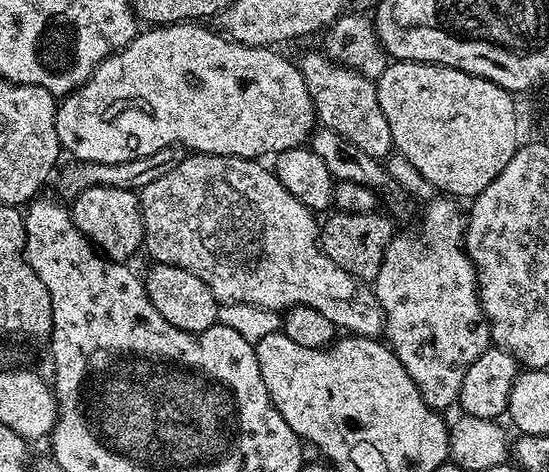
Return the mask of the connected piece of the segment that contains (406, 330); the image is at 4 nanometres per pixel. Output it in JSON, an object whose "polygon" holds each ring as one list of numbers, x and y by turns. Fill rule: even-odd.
{"polygon":[[437,196,427,203,428,206,424,210,424,215,420,218,416,230,408,230,405,234,397,233,390,240,390,244,386,248,386,256,382,256,382,268,378,268,378,276,374,280,374,293,378,304,384,313,384,333,387,345,391,346,392,351,398,356,398,360,402,364,402,368,406,368,406,372,410,376,410,380,414,380,414,384,418,388,418,392,422,396,422,400,426,405,437,412,447,411,447,406,455,407,460,397,460,389,462,388,462,380,466,376,466,368,470,368,470,364,474,364,474,360,478,360,478,356,482,356,484,350,490,346,490,331,488,329,488,320,484,317,484,309,480,303,480,291,476,284,476,266,468,259,468,251,464,245,464,231,466,229,466,218,456,206,457,203,448,196]]}

